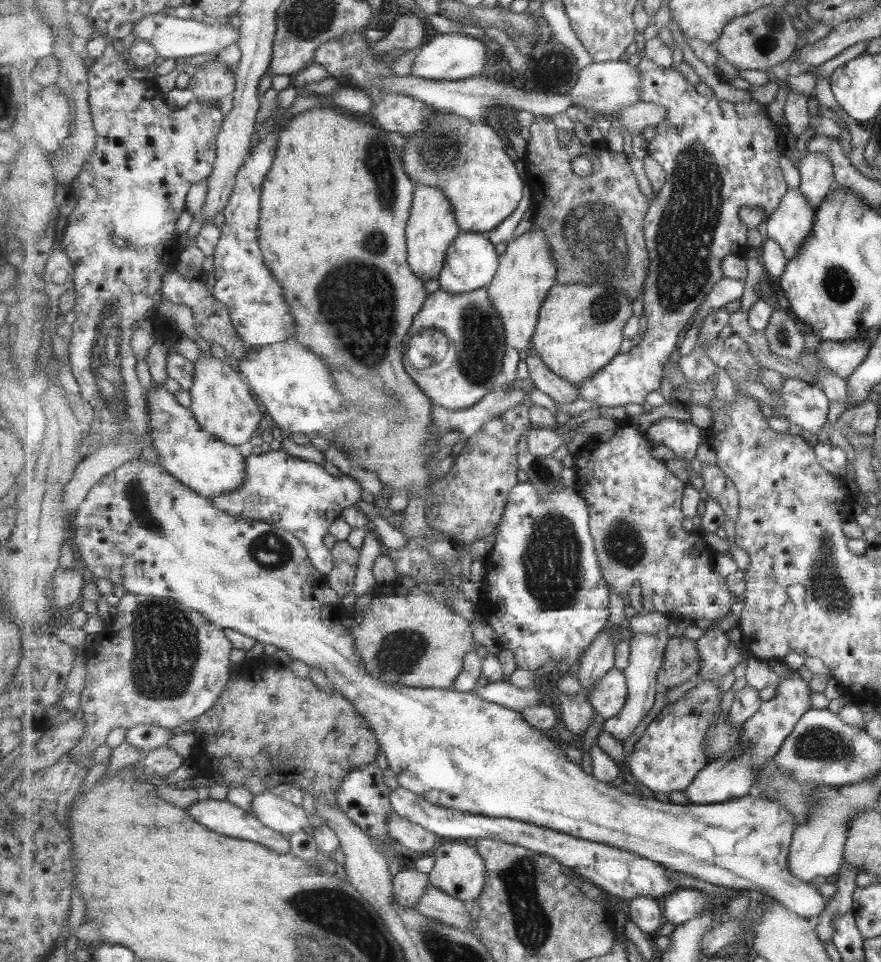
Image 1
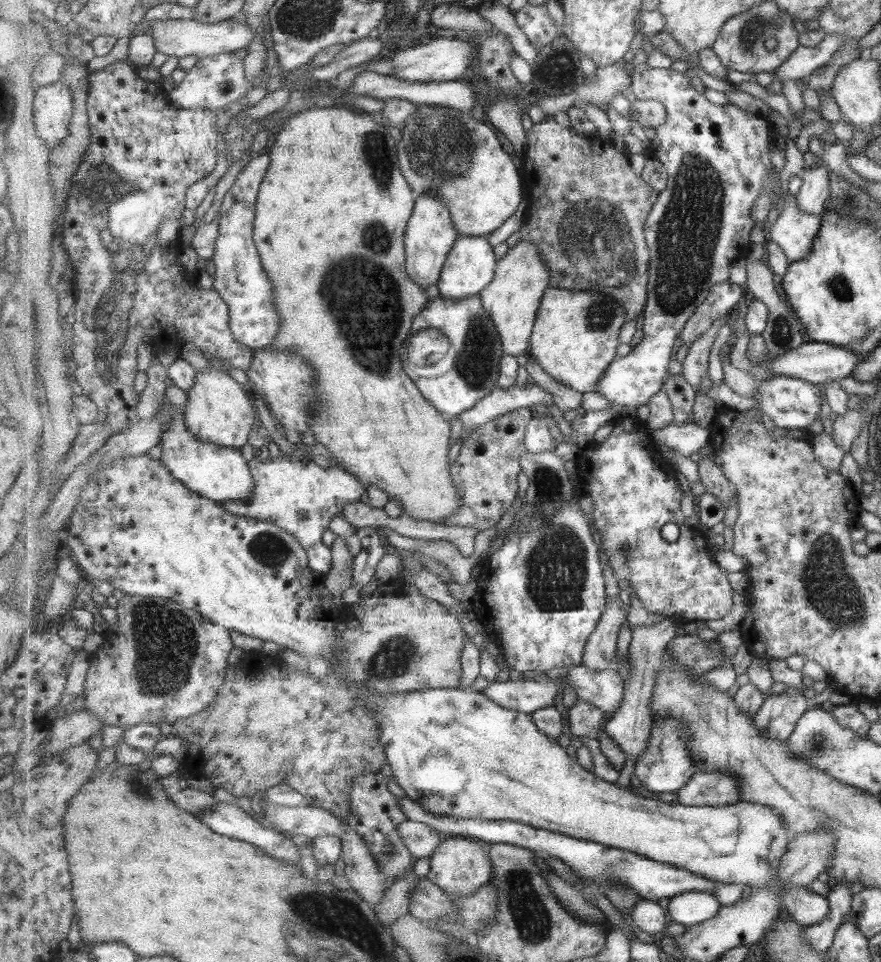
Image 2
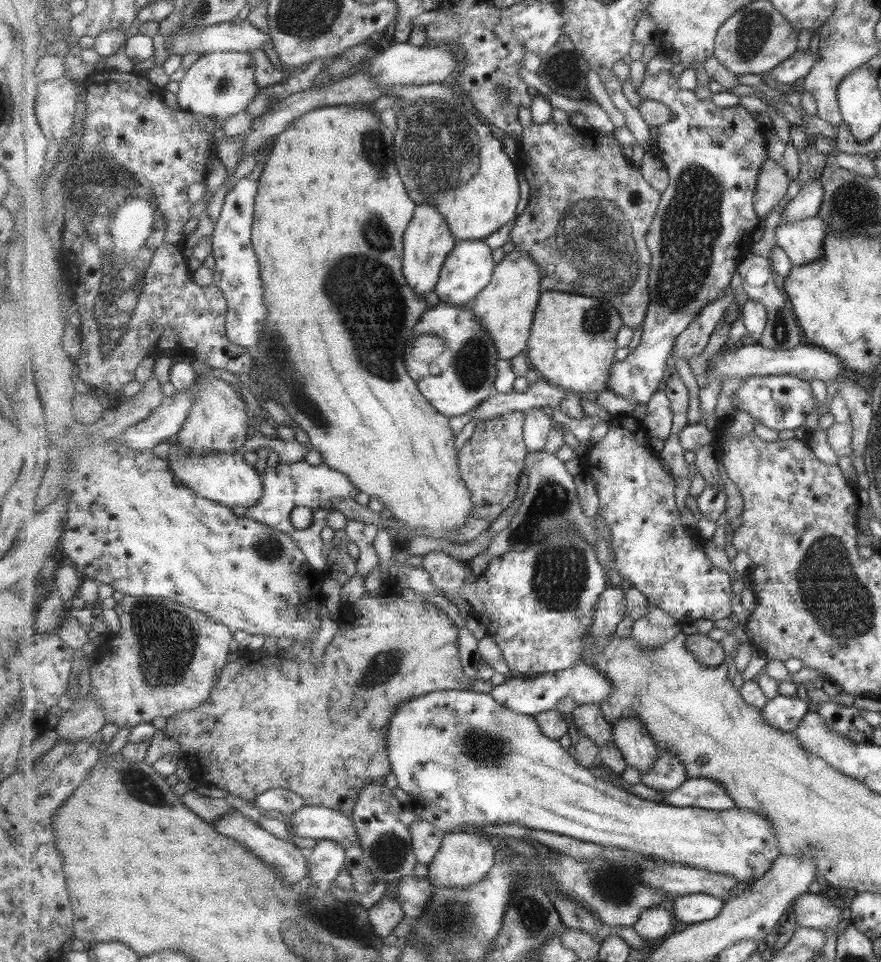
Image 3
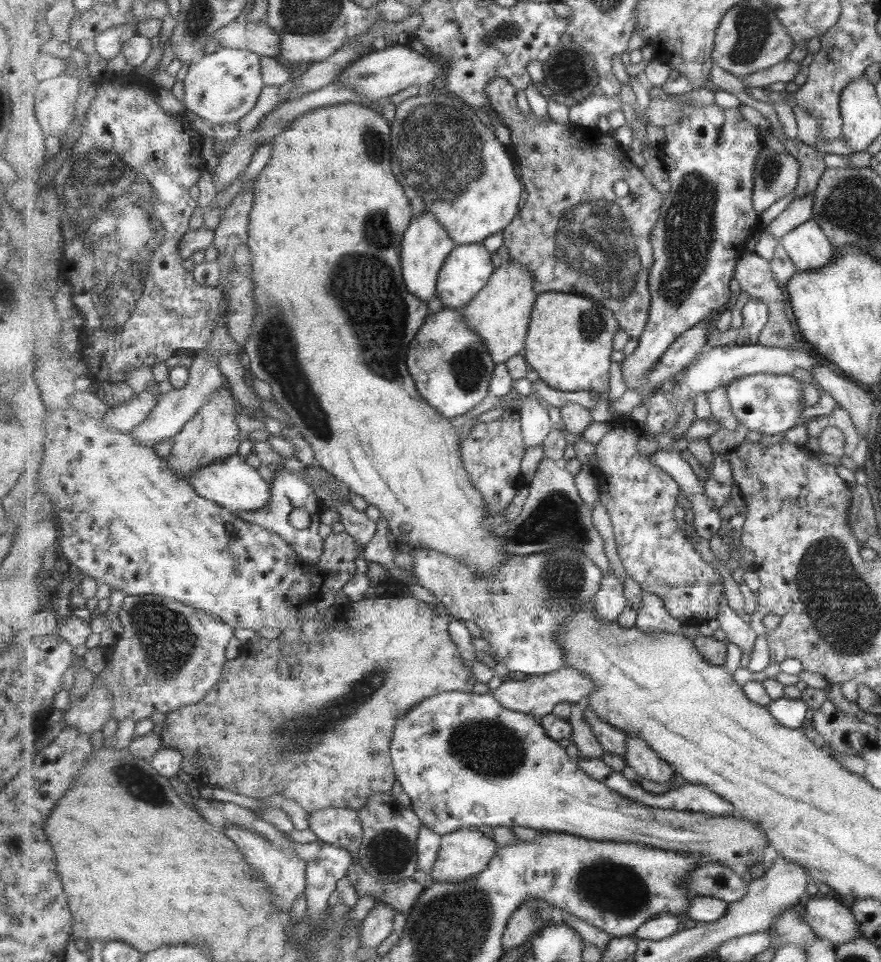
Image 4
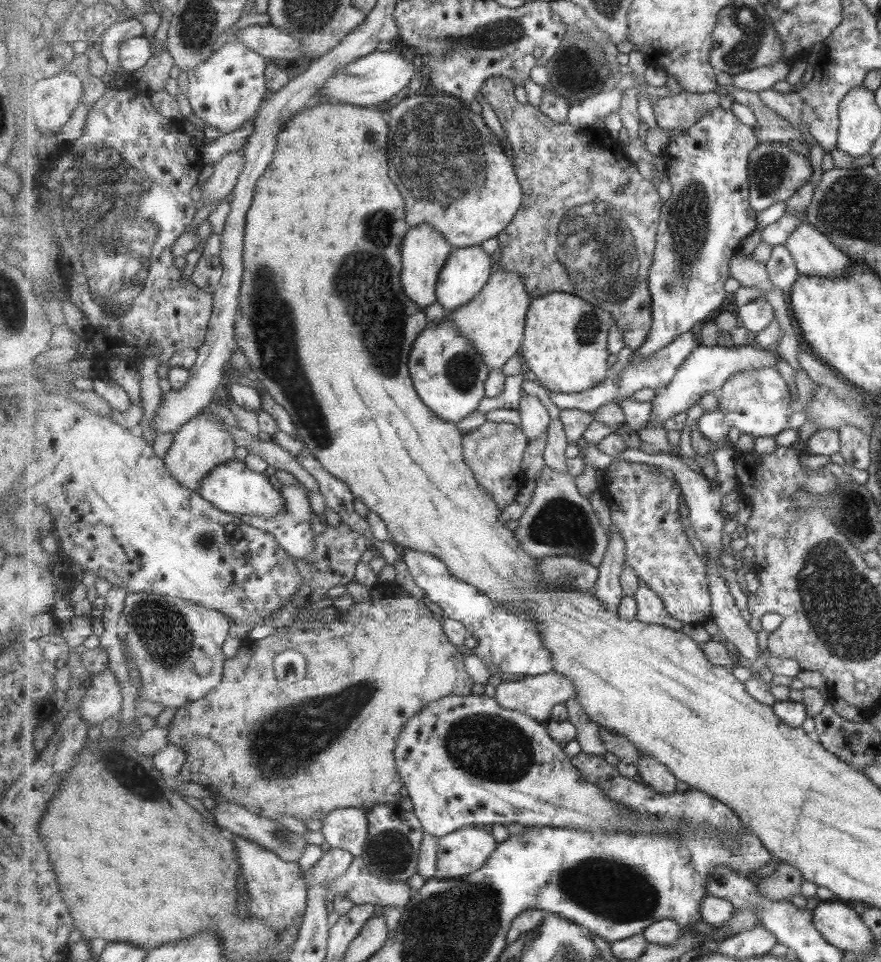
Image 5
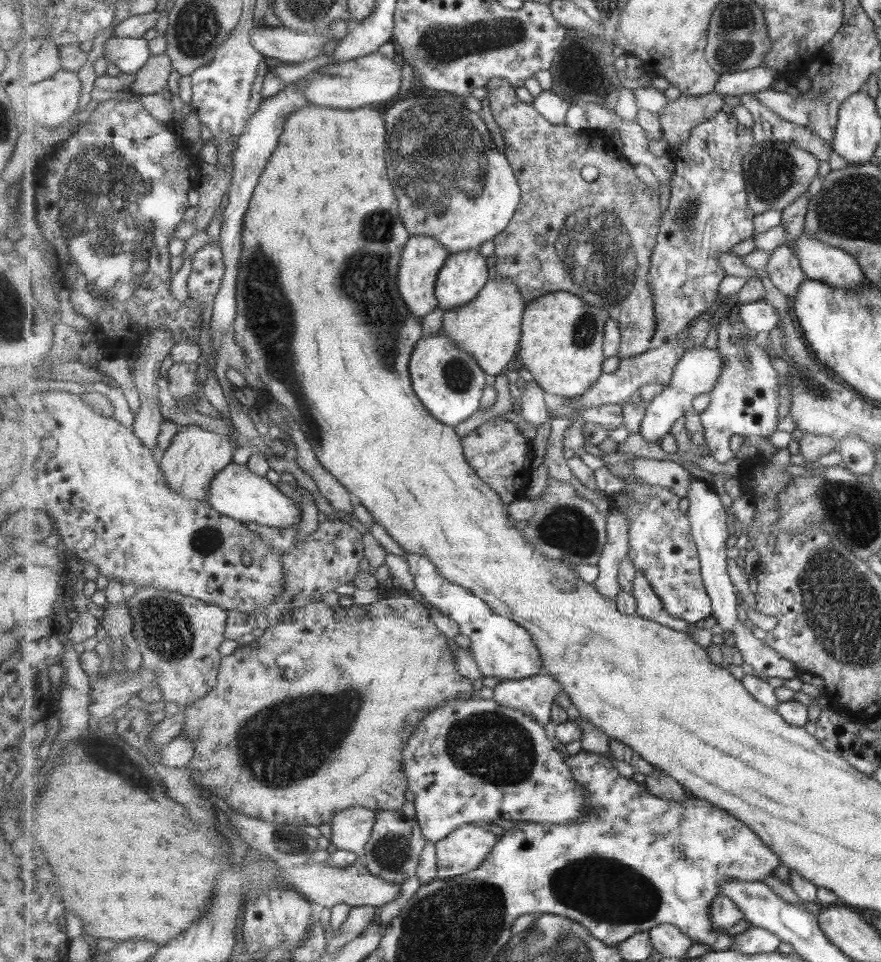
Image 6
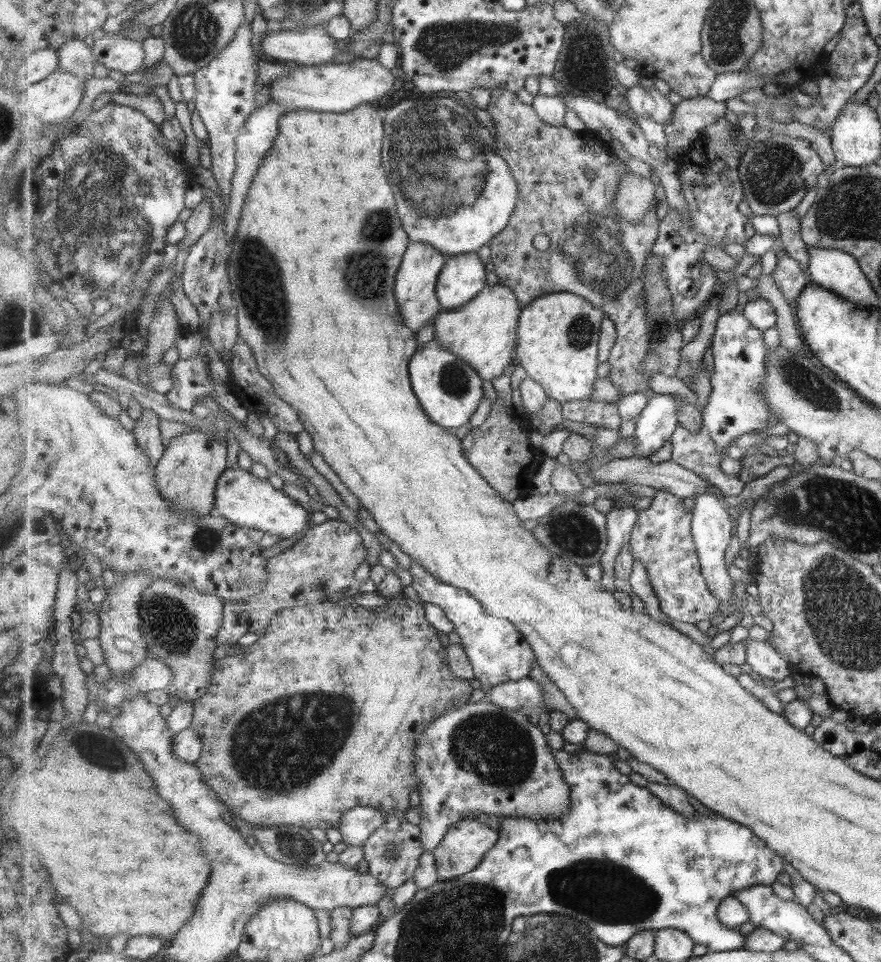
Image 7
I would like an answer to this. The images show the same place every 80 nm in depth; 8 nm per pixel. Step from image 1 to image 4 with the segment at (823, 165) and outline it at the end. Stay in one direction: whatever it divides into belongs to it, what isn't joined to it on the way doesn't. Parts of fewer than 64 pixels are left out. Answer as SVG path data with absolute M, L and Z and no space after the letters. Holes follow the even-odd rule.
M813 193L813 196L796 198L787 209L767 226L768 231L780 240L791 229L797 228L804 222L813 219L813 207L815 207L815 193Z

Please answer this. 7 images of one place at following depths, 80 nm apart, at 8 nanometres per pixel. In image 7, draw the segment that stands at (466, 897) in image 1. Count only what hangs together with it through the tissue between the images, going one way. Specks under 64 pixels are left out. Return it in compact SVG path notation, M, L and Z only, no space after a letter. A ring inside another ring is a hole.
M475 818L463 819L433 850L441 882L463 877L475 870L497 844L500 834Z

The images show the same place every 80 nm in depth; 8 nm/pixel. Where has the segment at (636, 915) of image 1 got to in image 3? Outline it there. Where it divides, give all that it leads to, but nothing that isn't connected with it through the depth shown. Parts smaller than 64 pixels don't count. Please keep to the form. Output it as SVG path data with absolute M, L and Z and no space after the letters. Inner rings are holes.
M651 906L639 916L635 930L645 940L665 940L673 933L676 918L670 907Z

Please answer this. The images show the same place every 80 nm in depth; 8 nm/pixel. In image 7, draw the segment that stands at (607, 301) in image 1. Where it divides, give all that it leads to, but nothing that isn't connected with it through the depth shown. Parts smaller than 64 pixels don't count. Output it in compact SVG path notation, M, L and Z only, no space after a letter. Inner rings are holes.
M567 291L547 293L536 298L522 310L518 326L520 337L518 338L516 354L527 375L541 383L550 399L560 404L579 399L593 400L594 384L600 377L598 371L601 364L599 358L600 338L602 337L602 324L606 317L607 314L604 310L593 306L586 298Z

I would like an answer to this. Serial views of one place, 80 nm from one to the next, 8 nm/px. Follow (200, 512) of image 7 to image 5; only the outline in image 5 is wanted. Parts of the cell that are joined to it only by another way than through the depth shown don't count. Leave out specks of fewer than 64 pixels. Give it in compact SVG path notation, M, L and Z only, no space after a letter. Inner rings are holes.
M203 411L199 417L185 424L174 436L164 462L167 469L184 487L198 491L201 481L205 480L219 466L235 460L235 438L227 432L225 422L215 412Z

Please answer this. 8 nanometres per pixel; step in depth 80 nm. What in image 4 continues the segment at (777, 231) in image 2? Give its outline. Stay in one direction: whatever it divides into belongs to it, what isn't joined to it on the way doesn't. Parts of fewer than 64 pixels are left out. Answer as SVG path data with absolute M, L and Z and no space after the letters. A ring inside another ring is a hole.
M815 219L785 233L785 236L780 238L780 244L786 247L799 271L821 269L837 256L835 247Z

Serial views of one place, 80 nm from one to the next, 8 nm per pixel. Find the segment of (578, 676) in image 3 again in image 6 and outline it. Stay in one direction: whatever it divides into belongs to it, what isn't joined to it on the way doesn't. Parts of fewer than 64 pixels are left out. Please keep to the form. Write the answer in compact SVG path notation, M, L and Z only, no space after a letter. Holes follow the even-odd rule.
M541 672L527 679L502 680L494 689L493 699L502 706L531 715L539 726L549 728L553 707L562 692L563 684Z

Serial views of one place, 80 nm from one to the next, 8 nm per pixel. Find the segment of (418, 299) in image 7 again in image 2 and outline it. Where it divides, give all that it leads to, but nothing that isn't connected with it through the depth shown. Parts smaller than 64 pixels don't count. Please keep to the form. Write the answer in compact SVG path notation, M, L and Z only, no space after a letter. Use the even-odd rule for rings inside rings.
M429 193L418 196L406 232L406 265L410 277L423 288L431 284L437 285L442 277L449 253L460 236L455 228L452 212L445 203Z

